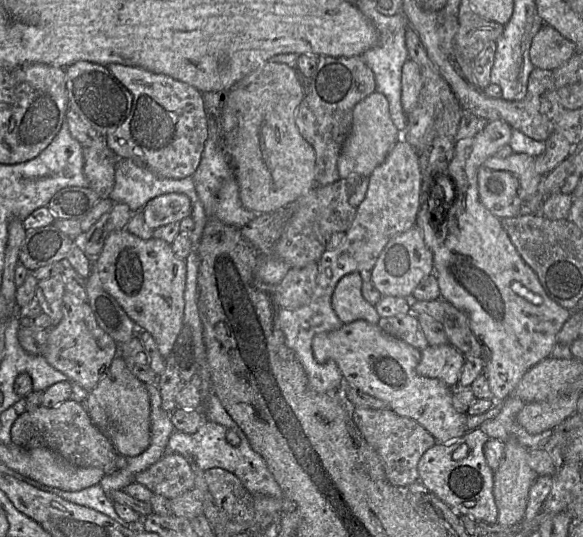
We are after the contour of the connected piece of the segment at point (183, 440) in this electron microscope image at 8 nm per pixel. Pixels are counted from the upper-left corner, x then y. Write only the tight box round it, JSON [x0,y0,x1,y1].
[165,416,283,498]

